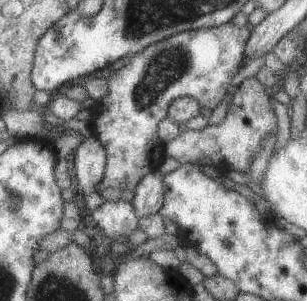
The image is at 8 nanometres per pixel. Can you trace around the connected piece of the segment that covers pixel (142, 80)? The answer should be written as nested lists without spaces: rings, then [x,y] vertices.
[[[228,21],[220,26],[182,31],[130,55],[129,62],[108,78],[106,96],[96,101],[90,110],[92,134],[105,150],[104,172],[93,190],[100,194],[104,188],[119,188],[132,193],[145,174],[156,171],[165,154],[163,144],[158,140],[157,124],[167,116],[169,104],[174,99],[189,96],[198,102],[203,113],[212,111],[225,98],[224,93],[230,79],[240,68],[248,37],[249,30],[246,25],[238,28]]]

